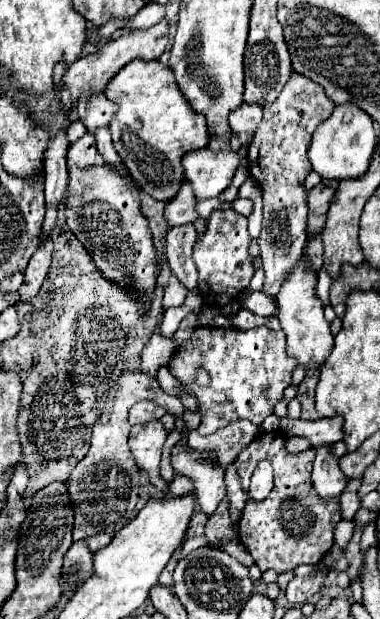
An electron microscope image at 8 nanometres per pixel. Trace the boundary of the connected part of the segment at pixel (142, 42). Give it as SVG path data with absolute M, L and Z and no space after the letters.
M161 20L159 24L151 26L151 28L145 28L145 30L135 30L131 34L123 34L121 38L117 40L109 40L97 54L91 54L91 56L85 56L85 58L79 58L77 62L73 62L65 74L65 86L69 86L71 90L71 96L73 96L73 102L79 100L83 88L105 88L109 84L109 80L123 68L127 66L129 62L133 60L143 60L143 62L151 62L151 60L157 60L165 48L167 48L167 42L169 42L169 20Z

